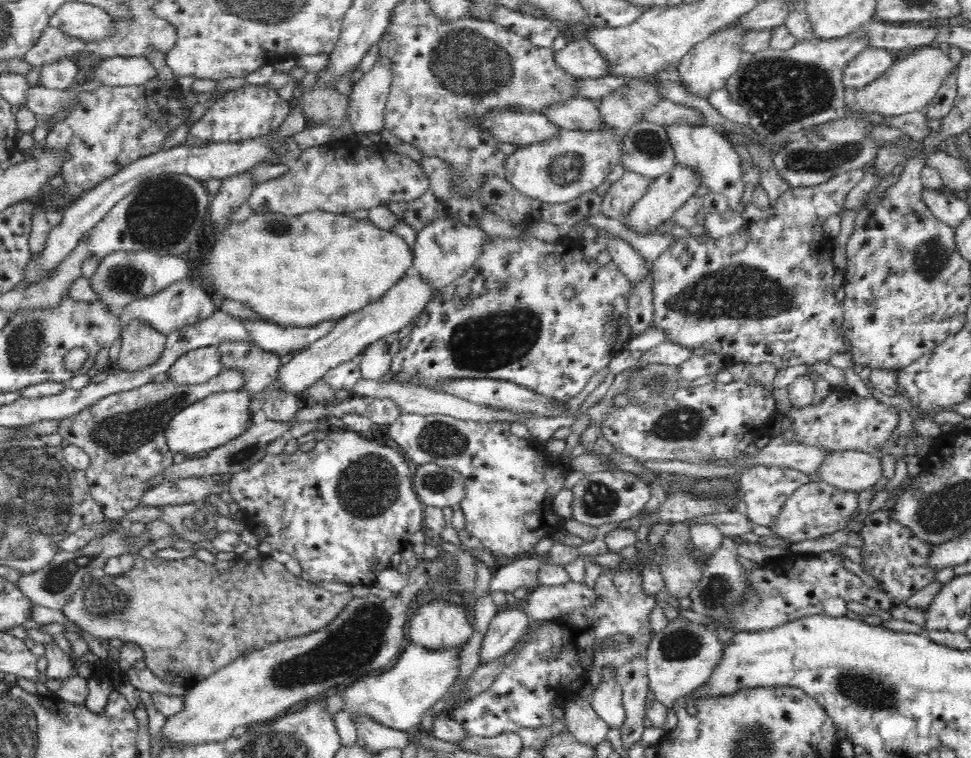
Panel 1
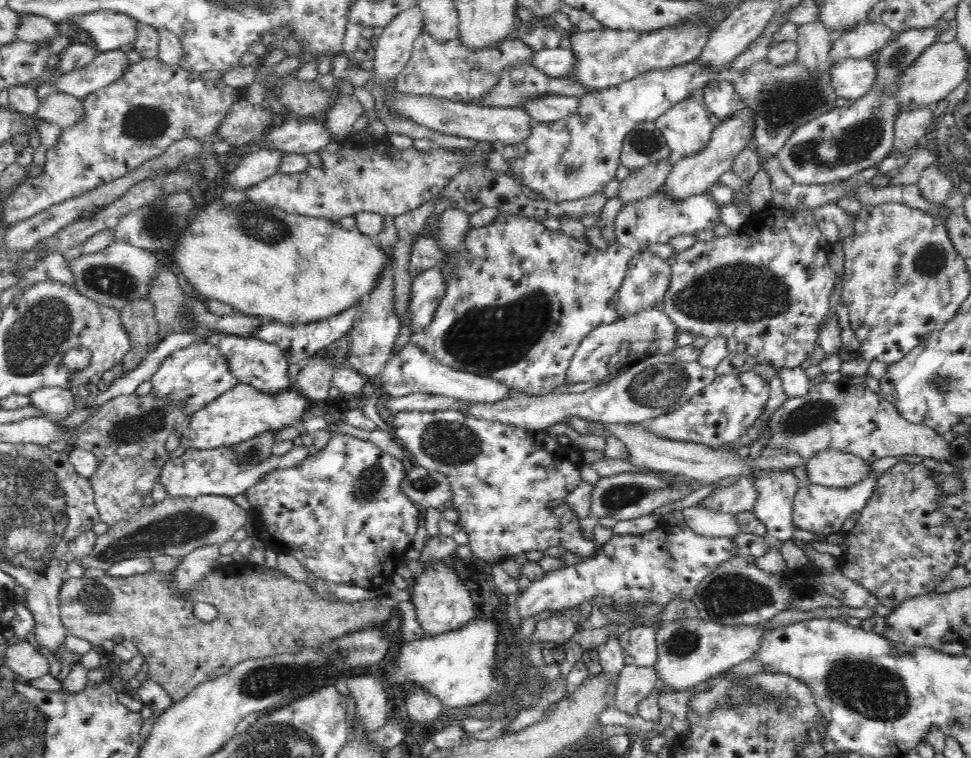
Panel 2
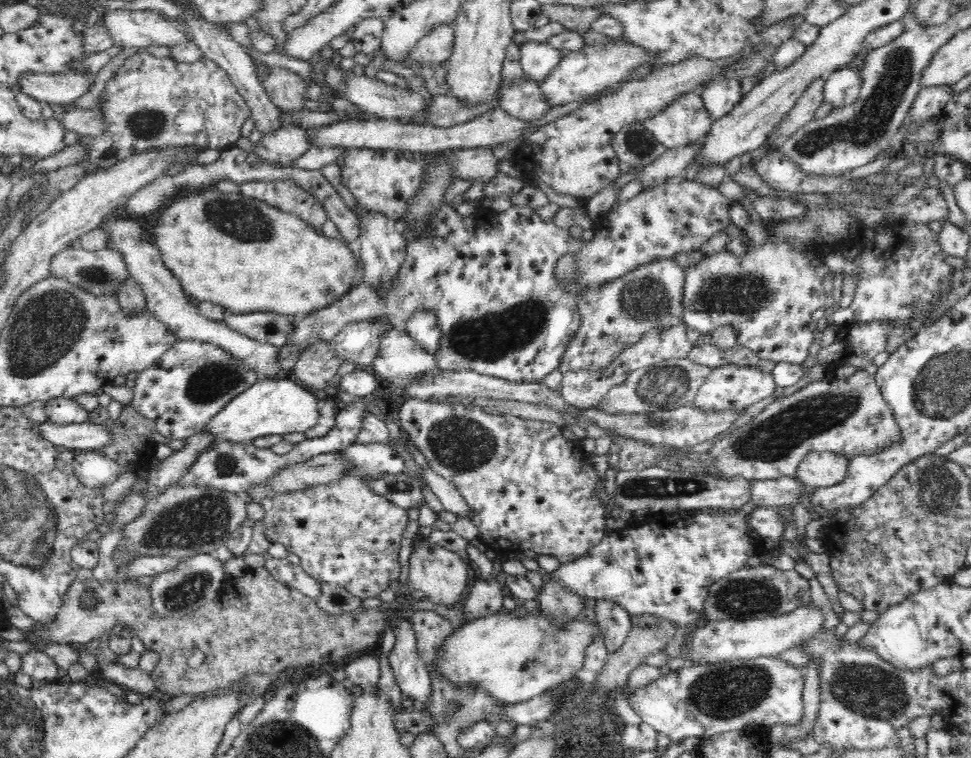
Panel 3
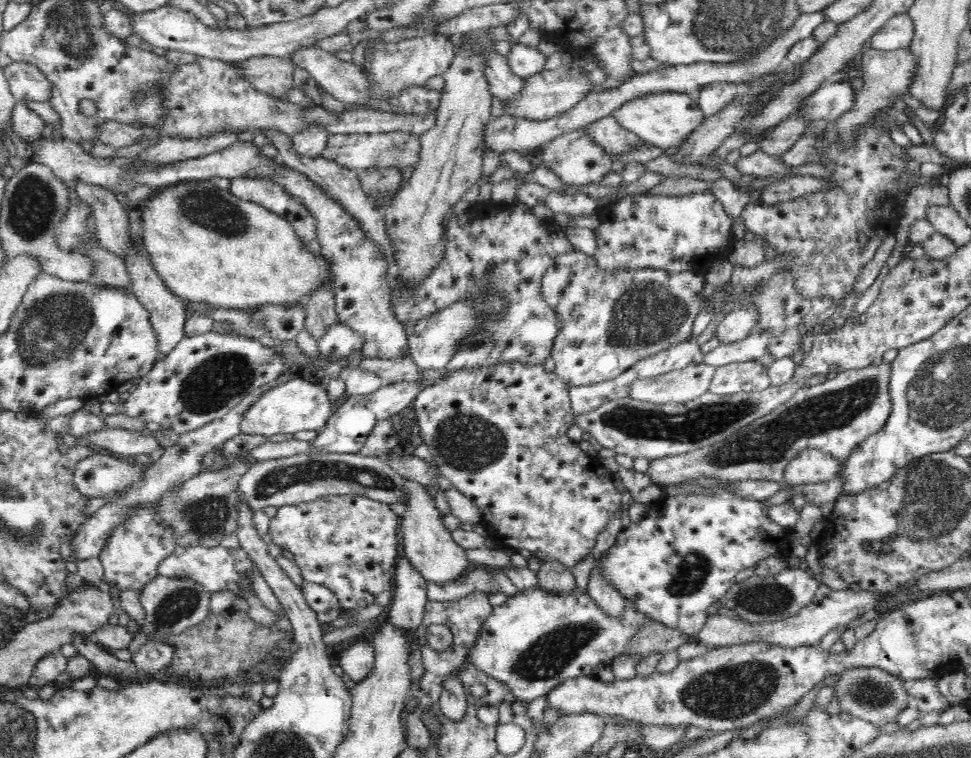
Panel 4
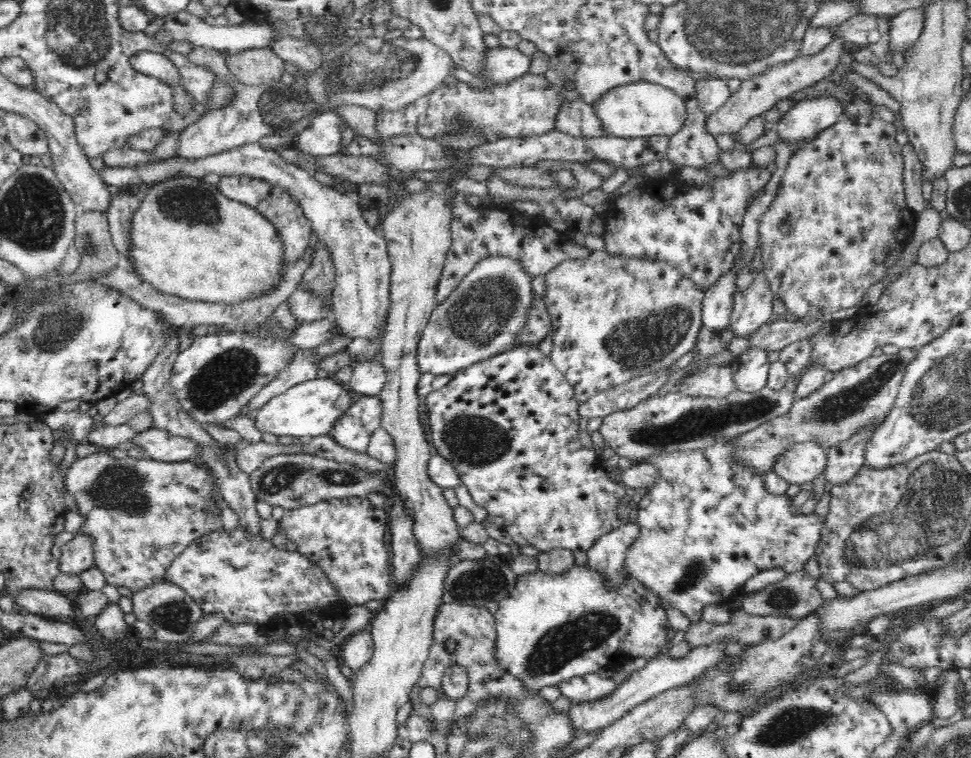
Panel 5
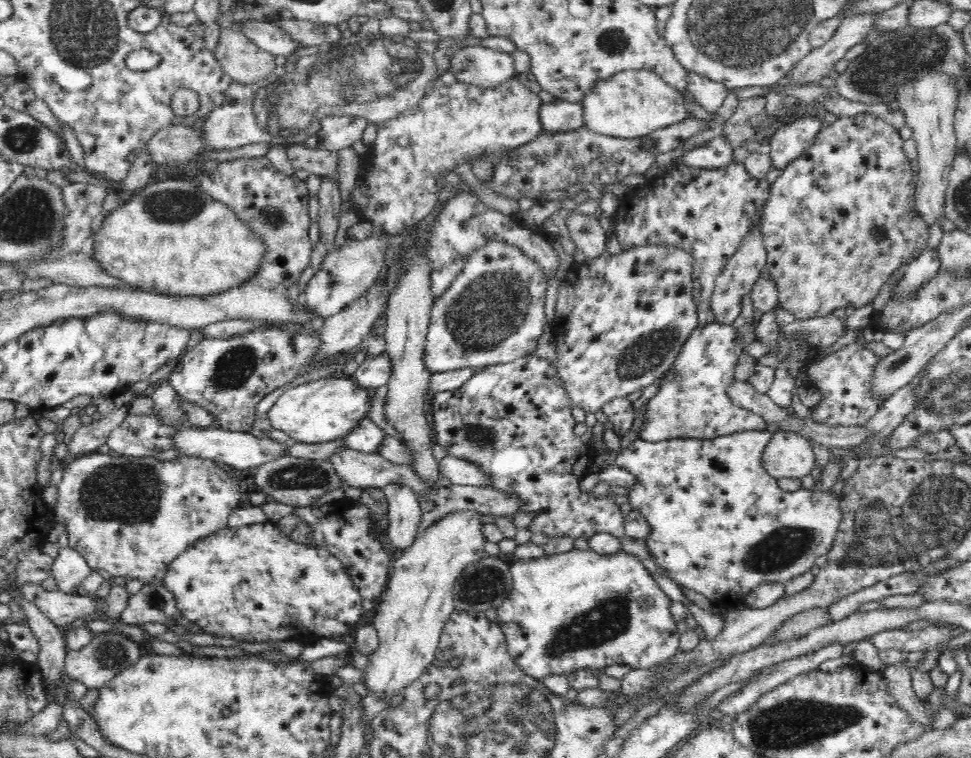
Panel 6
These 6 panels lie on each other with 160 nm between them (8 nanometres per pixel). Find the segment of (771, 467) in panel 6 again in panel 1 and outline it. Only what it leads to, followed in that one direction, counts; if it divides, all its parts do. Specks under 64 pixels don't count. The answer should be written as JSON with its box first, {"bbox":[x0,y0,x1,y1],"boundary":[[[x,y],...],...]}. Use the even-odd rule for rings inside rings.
{"bbox":[818,450,884,494],"boundary":[[[857,450],[833,451],[818,471],[824,482],[856,494],[884,477],[880,455]]]}

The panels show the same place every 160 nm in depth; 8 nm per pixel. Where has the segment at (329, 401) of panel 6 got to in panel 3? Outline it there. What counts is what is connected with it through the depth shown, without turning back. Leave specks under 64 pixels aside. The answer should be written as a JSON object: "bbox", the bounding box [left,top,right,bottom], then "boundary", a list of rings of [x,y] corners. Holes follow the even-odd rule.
{"bbox":[201,380,319,443],"boundary":[[[257,380],[248,390],[231,398],[222,410],[210,418],[201,429],[202,434],[211,436],[214,441],[251,443],[254,438],[271,434],[306,432],[318,424],[319,394],[310,392],[296,382],[283,380]]]}

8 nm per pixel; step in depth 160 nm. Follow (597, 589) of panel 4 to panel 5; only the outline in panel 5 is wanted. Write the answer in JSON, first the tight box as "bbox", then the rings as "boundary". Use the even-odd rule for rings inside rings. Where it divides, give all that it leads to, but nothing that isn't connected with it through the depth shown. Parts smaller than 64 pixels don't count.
{"bbox":[587,521,639,588],"boundary":[[[624,521],[624,526],[620,525],[620,528],[598,538],[587,550],[587,565],[603,578],[609,588],[620,588],[626,582],[625,552],[638,533],[639,526]]]}

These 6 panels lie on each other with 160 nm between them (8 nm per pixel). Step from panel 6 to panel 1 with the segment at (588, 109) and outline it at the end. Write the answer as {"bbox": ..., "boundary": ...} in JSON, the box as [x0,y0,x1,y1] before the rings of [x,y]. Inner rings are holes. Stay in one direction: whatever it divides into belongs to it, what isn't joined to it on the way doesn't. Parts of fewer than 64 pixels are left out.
{"bbox":[666,125,746,209],"boundary":[[[712,125],[709,126],[666,126],[670,143],[674,148],[678,165],[685,166],[699,176],[700,185],[710,192],[724,195],[729,202],[729,208],[740,209],[742,196],[746,192],[746,182],[742,180],[742,160],[734,146],[718,133]]]}

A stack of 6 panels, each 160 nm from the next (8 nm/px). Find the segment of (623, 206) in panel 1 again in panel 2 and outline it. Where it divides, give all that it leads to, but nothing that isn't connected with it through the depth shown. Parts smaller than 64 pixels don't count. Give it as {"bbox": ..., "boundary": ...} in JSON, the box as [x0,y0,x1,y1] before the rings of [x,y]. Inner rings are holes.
{"bbox":[618,160,674,205],"boundary":[[[660,160],[656,164],[631,171],[629,176],[620,181],[618,200],[625,205],[634,200],[644,200],[654,192],[659,192],[673,162],[674,160]]]}

